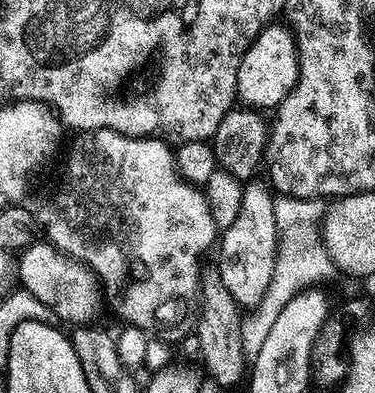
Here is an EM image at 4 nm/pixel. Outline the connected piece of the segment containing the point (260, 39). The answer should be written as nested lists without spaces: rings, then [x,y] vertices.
[[[278,22],[267,24],[250,44],[249,50],[240,62],[240,70],[236,74],[237,99],[247,108],[277,109],[298,81],[298,48],[294,44],[294,35],[289,27],[279,24]]]

